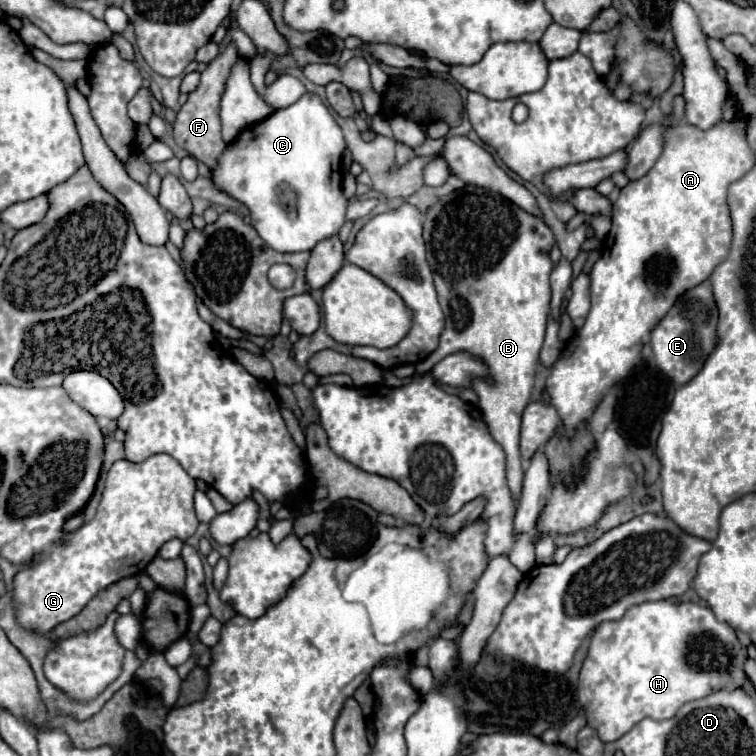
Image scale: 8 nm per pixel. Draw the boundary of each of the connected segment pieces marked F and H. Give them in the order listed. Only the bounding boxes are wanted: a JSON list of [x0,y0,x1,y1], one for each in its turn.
[[174,43,240,167],[578,601,752,743]]

